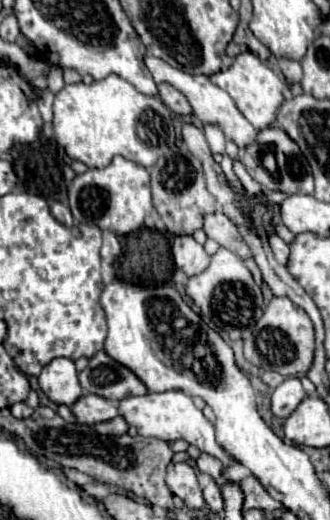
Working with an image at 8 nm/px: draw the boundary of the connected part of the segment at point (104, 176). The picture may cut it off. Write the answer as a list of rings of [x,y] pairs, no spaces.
[[[120,155],[114,157],[112,163],[104,169],[88,169],[86,173],[76,175],[68,187],[68,197],[76,223],[94,223],[102,231],[108,229],[118,235],[138,231],[144,225],[146,215],[150,215],[150,211],[154,209],[148,171]]]

